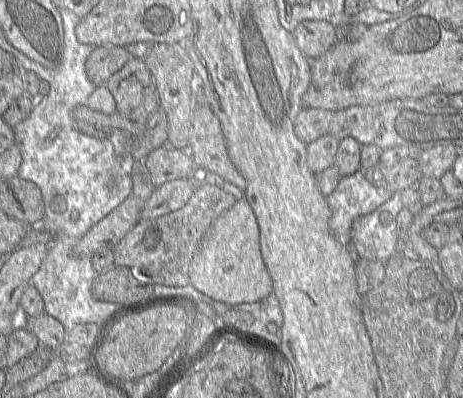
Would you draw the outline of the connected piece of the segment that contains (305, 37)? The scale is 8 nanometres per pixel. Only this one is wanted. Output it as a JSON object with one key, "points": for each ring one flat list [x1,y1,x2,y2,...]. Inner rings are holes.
{"points":[[302,21,292,34,298,48,310,61,324,55,339,40,339,30,327,21]]}

